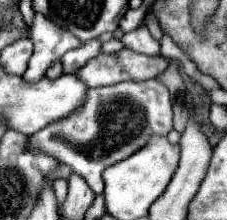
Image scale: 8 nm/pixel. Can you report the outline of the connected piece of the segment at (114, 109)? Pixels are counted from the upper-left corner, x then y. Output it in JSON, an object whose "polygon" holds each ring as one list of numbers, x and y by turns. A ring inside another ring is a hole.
{"polygon":[[157,78,147,82,121,82,103,88,91,88,79,112,67,120,53,122,41,132,29,136,33,148,41,148,53,158,73,168,95,194,103,192,103,170,137,152,149,136,167,136,173,128,171,98,165,84]]}

